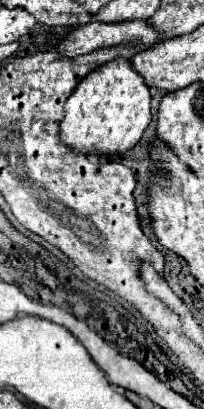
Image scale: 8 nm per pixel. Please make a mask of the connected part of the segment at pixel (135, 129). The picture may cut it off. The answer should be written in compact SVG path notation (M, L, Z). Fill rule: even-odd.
M113 60L81 80L65 102L61 142L81 154L111 156L131 150L151 122L151 94L145 82L131 70L131 62Z

